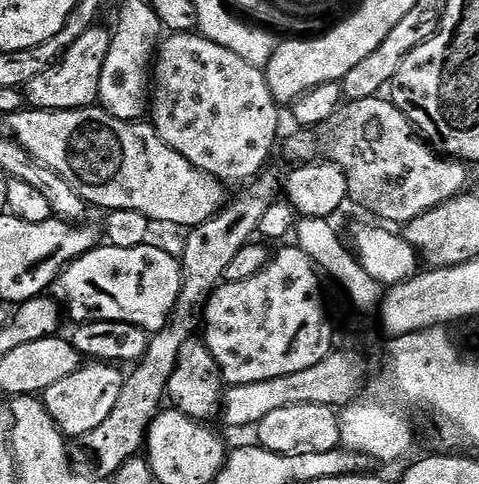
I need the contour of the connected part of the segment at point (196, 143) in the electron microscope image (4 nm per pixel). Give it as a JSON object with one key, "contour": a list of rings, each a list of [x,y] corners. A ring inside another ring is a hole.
{"contour":[[[195,31],[190,33],[172,33],[160,44],[157,56],[153,61],[153,96],[149,101],[150,124],[155,126],[155,133],[165,144],[173,147],[181,155],[185,155],[185,159],[189,159],[189,163],[193,167],[197,167],[211,177],[215,177],[223,182],[224,186],[231,187],[234,181],[250,182],[264,172],[266,165],[263,164],[270,159],[271,148],[275,145],[275,136],[279,133],[279,112],[281,112],[280,106],[275,102],[273,95],[269,91],[264,70],[245,63],[245,59],[241,59],[241,55],[233,55],[233,51],[213,43],[209,38]]]}

